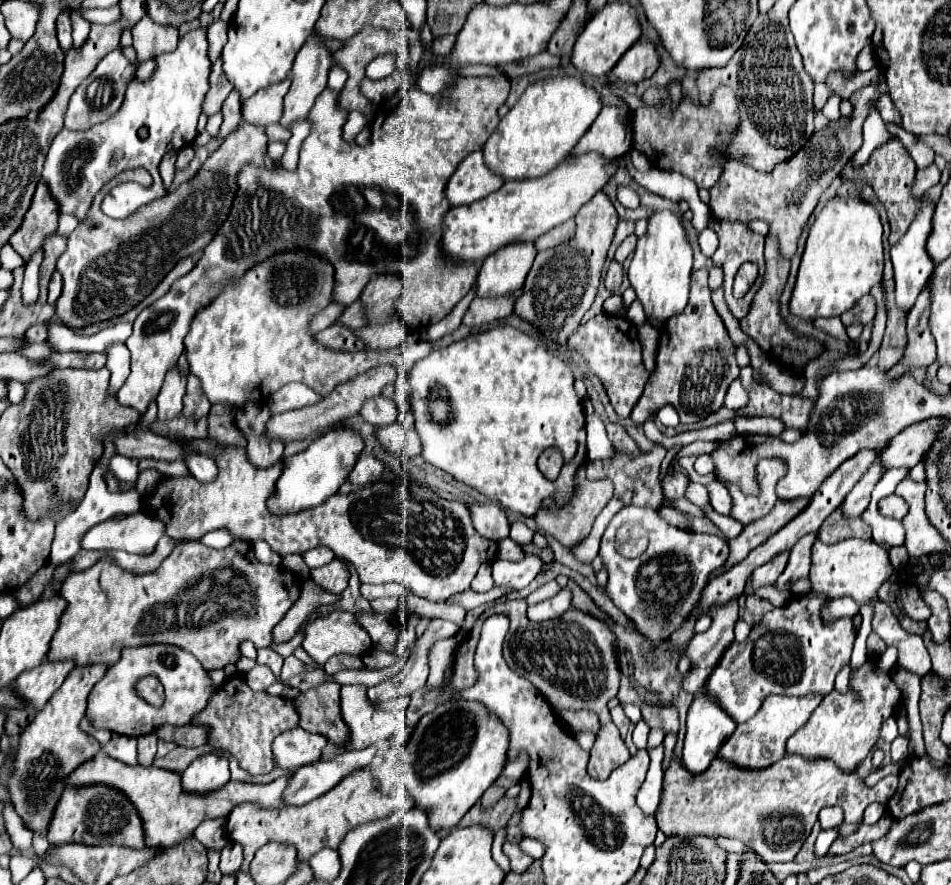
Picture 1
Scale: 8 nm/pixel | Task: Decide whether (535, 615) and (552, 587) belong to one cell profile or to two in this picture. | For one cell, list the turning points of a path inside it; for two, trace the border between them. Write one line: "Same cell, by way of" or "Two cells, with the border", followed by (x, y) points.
Two cells, with the border (527, 607), (532, 607), (534, 604), (538, 604), (538, 602), (553, 598), (556, 594), (560, 593), (561, 589)

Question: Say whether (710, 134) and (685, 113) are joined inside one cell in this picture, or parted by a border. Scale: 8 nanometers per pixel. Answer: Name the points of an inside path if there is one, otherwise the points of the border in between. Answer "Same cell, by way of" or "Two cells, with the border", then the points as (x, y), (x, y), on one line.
Same cell, by way of (708, 127)

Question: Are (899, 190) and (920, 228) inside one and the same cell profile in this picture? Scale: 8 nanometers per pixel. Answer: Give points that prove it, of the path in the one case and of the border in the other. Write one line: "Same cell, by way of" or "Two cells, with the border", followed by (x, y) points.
Two cells, with the border (892, 245), (896, 244), (908, 231), (910, 224), (914, 221), (918, 210), (921, 208), (922, 200)

